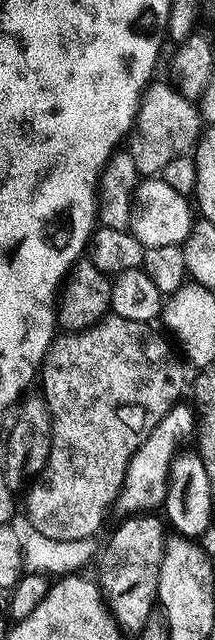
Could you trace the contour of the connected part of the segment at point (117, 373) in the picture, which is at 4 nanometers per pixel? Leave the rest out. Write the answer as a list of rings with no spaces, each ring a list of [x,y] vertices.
[[[111,313],[83,334],[63,333],[51,342],[40,371],[40,394],[50,410],[52,444],[46,466],[29,487],[30,496],[26,500],[26,514],[34,532],[54,540],[94,538],[106,513],[110,514],[115,505],[135,452],[146,443],[156,424],[169,415],[166,413],[173,408],[182,389],[185,386],[187,389],[188,374],[186,378],[183,359],[154,328],[151,323],[124,320]]]

